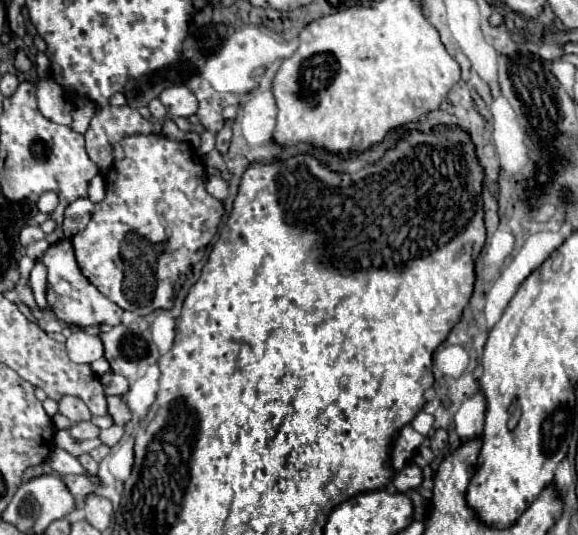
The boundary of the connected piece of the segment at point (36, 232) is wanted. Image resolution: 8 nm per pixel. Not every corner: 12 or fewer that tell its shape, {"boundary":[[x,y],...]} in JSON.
{"boundary":[[25,226],[21,230],[21,244],[29,244],[45,238],[39,226]]}

